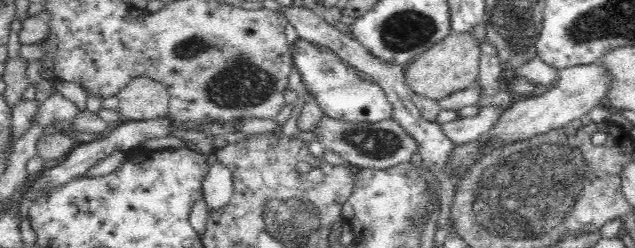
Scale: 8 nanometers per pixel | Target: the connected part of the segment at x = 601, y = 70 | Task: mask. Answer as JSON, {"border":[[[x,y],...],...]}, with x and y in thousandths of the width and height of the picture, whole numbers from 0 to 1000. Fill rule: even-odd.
{"border":[[[934,250],[924,262],[909,262],[879,278],[879,315],[858,375],[836,395],[813,399],[786,468],[775,516],[756,556],[759,597],[753,609],[754,637],[773,597],[783,601],[802,577],[814,577],[820,560],[836,560],[874,520],[887,520],[899,488],[924,464],[934,431],[940,431],[964,347],[964,298],[953,250]],[[770,577],[778,577],[770,593]]]}

